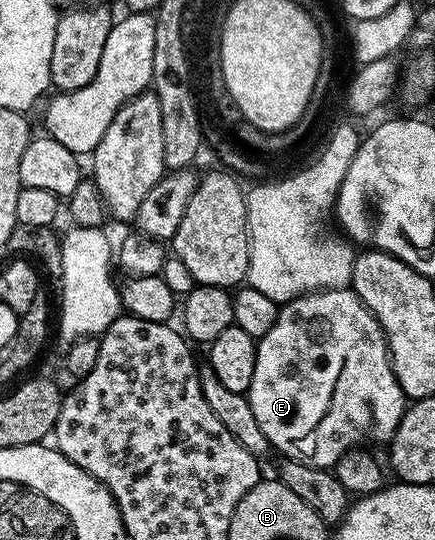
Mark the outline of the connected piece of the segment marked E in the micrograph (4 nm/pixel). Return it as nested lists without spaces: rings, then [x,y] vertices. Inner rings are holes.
[[[351,288],[310,292],[280,307],[273,330],[257,341],[249,399],[253,415],[276,453],[283,452],[279,454],[300,460],[310,468],[328,470],[334,469],[341,454],[360,447],[370,432],[375,440],[390,441],[409,407],[393,374],[385,334],[377,318]]]

